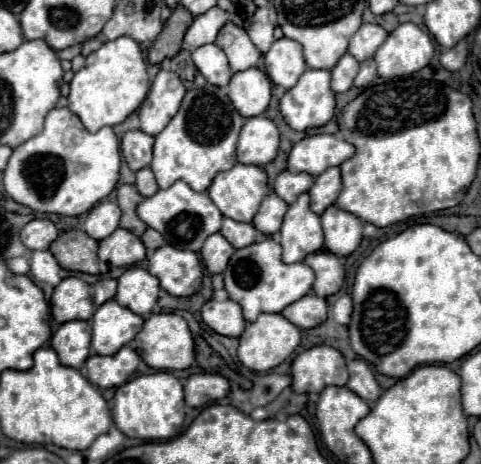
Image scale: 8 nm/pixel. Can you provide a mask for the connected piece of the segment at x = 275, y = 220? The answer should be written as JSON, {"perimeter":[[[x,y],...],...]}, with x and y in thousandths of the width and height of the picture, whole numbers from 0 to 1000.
{"perimeter":[[[557,418],[545,440],[541,440],[541,453],[536,461],[528,466],[524,483],[532,496],[541,496],[545,504],[561,509],[561,504],[574,504],[586,487],[586,470],[599,453],[599,440],[578,422],[578,418]]]}

